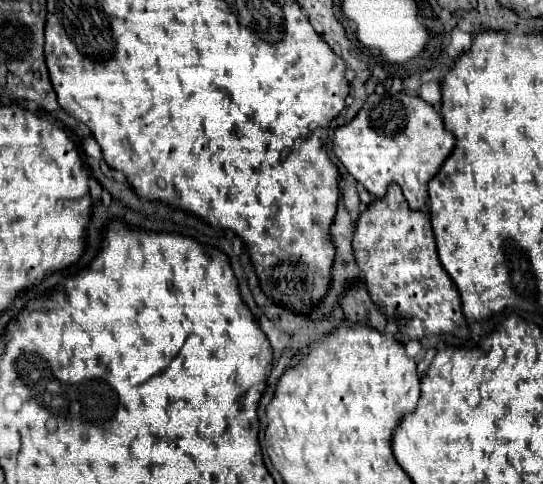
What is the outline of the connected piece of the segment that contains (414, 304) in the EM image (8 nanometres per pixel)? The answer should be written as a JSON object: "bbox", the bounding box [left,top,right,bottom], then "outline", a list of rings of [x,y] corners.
{"bbox":[352,184,470,340],"outline":[[[390,184],[388,192],[358,216],[352,248],[372,300],[380,304],[394,330],[412,340],[442,332],[468,340],[470,332],[462,316],[460,294],[438,260],[430,214],[412,210],[398,184]]]}

